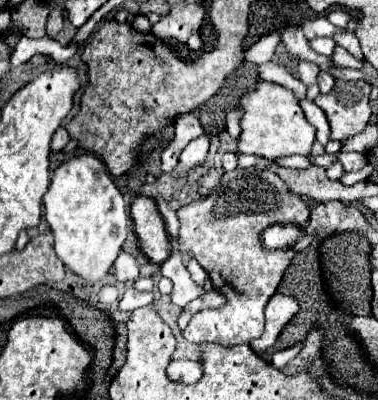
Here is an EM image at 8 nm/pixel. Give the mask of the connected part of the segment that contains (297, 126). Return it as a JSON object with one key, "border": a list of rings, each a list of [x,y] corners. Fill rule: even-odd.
{"border":[[[256,80],[256,86],[244,92],[238,100],[238,110],[242,112],[240,118],[240,138],[238,138],[238,152],[256,154],[262,158],[282,158],[292,154],[310,154],[314,144],[316,128],[308,124],[304,112],[292,94],[292,90],[282,88],[272,82]]]}

